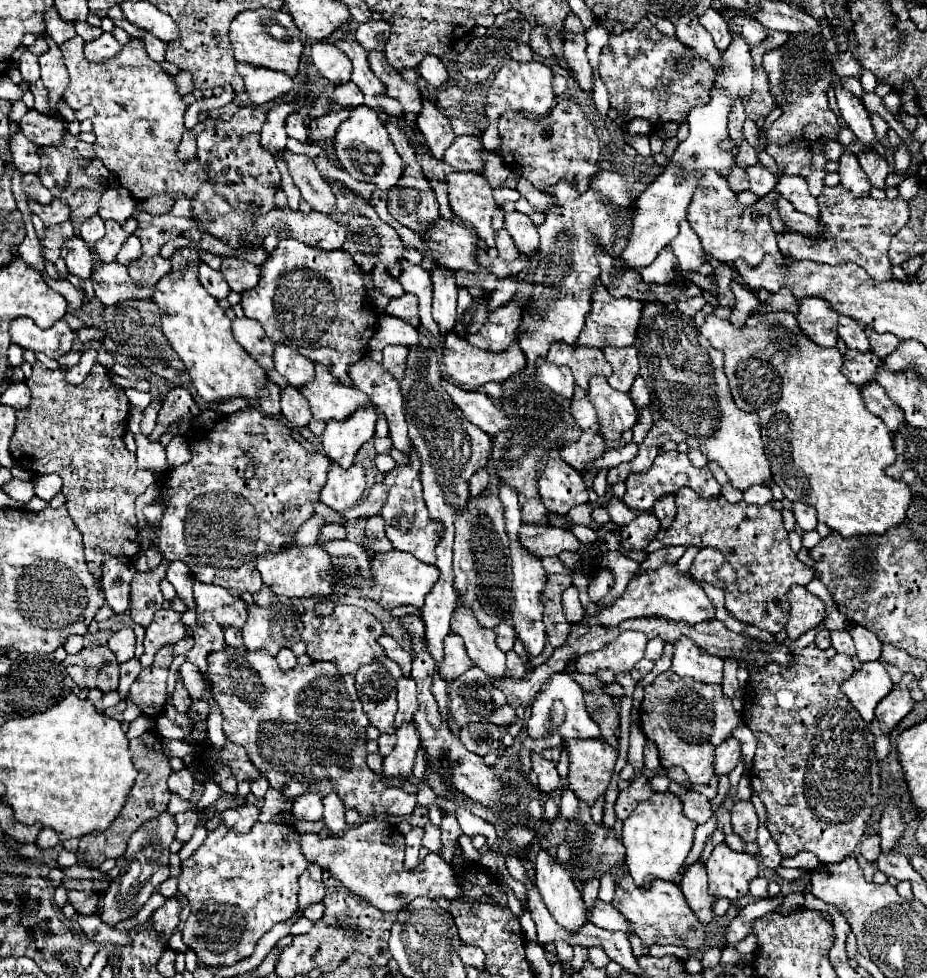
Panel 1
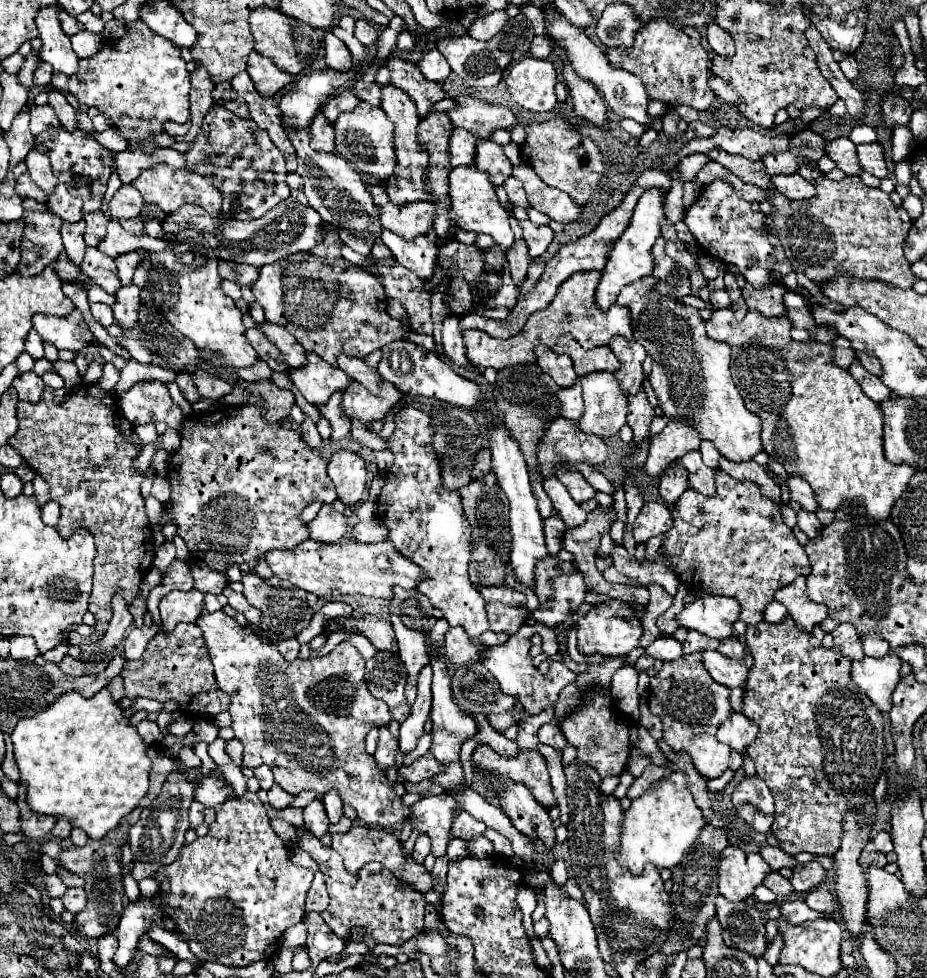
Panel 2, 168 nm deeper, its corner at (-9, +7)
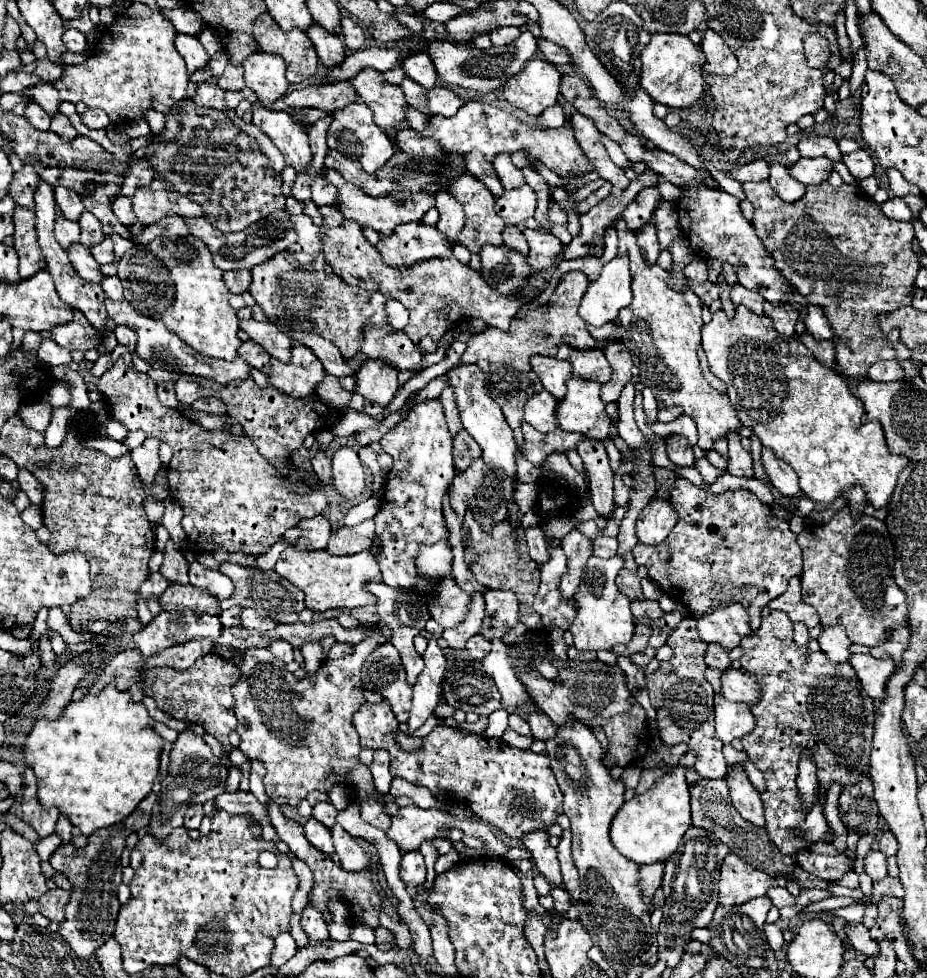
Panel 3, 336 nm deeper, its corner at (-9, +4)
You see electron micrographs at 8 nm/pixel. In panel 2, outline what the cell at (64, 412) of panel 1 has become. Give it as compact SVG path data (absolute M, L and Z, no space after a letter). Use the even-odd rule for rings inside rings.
M81 382L63 402L55 402L53 388L45 386L37 404L19 402L19 430L9 440L9 446L23 456L25 464L51 484L49 496L61 504L59 534L71 536L75 528L83 526L95 538L97 554L89 610L99 622L111 620L111 596L117 588L131 604L155 556L153 532L139 492L147 472L133 468L139 450L117 430L117 416L115 396L97 384Z

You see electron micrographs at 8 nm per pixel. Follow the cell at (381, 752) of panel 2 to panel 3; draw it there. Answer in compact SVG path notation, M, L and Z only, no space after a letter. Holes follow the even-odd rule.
M379 749L375 751L375 757L369 765L371 769L371 775L373 775L373 783L375 783L375 789L381 793L381 795L387 795L389 793L389 783L391 783L391 773L389 773L389 753Z

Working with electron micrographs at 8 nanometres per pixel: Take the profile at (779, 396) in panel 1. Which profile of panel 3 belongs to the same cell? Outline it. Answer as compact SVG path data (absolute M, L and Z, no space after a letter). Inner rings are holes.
M737 283L731 287L731 301L737 303L735 317L727 319L723 311L713 313L711 323L703 325L701 337L711 373L727 385L727 395L737 411L739 421L751 427L765 447L771 447L779 459L787 461L795 469L799 475L799 487L809 499L817 503L831 503L841 495L841 491L853 485L861 485L875 509L885 507L895 489L897 477L909 459L905 455L893 455L887 449L879 421L863 423L863 403L849 393L847 383L843 383L841 375L837 375L835 369L823 367L799 339L779 337L773 321L761 315L765 299L759 293L749 291Z

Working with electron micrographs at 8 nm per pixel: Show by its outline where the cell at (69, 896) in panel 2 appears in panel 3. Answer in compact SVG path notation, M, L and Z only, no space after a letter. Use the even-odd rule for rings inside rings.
M49 889L41 899L39 899L39 913L45 915L49 921L61 923L65 919L65 905L69 901L69 891L63 889Z

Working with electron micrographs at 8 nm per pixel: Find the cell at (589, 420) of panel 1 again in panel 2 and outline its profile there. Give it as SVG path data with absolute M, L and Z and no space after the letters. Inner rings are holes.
M579 382L571 388L563 388L557 392L559 398L559 406L561 406L561 414L569 420L579 420L579 416L583 416L583 396L581 396L581 388Z

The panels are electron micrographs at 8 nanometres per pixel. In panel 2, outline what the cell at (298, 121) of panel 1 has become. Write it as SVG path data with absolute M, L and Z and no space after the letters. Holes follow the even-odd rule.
M319 110L317 116L313 118L309 126L309 136L311 136L311 148L319 152L335 152L333 144L333 124L327 122L325 114Z

